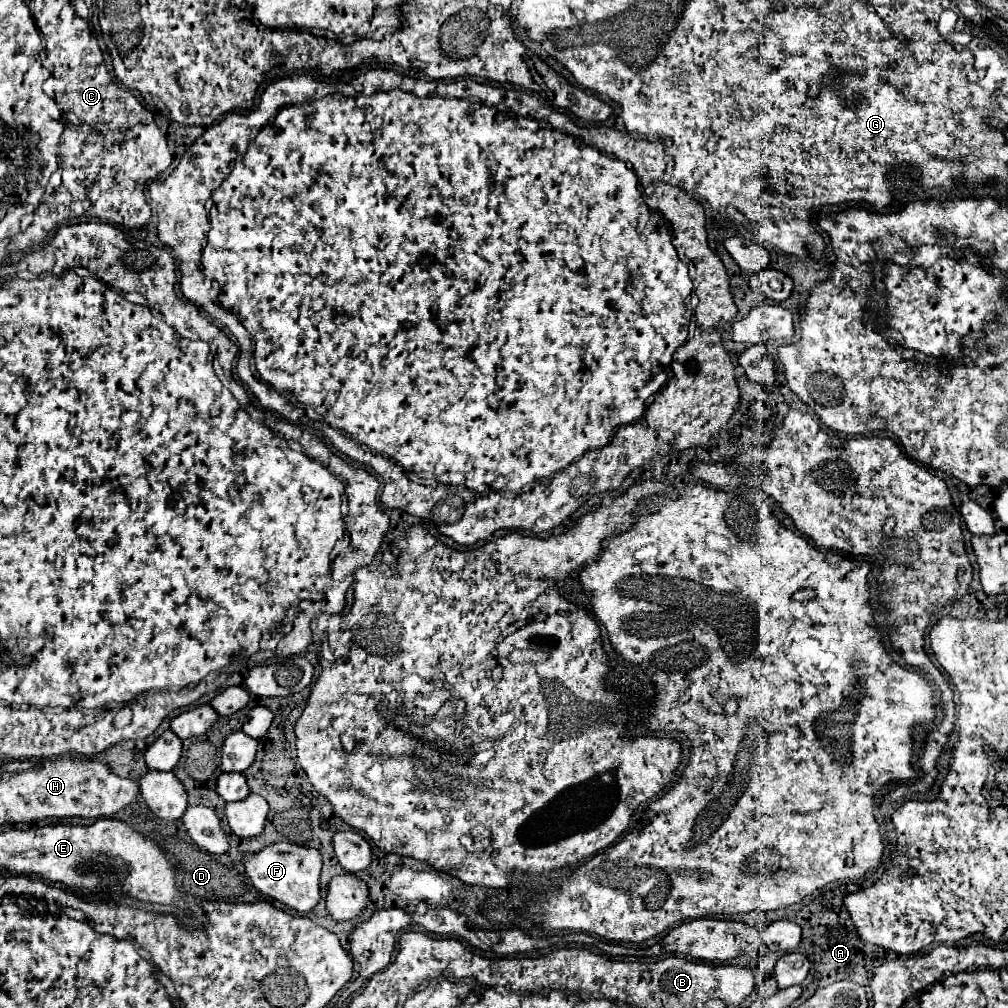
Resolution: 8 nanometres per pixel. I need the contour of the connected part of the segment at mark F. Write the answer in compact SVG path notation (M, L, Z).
M275 843L263 847L259 853L245 853L243 867L251 883L271 899L295 909L299 915L309 913L319 903L319 873L321 873L321 853L317 849Z

